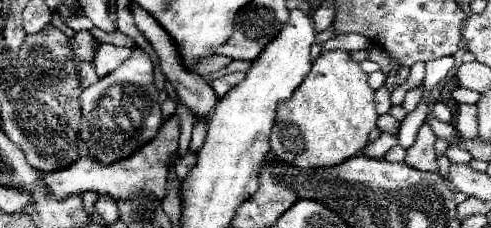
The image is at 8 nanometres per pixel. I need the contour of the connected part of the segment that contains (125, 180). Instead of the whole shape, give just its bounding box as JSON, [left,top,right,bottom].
[39,114,179,200]

